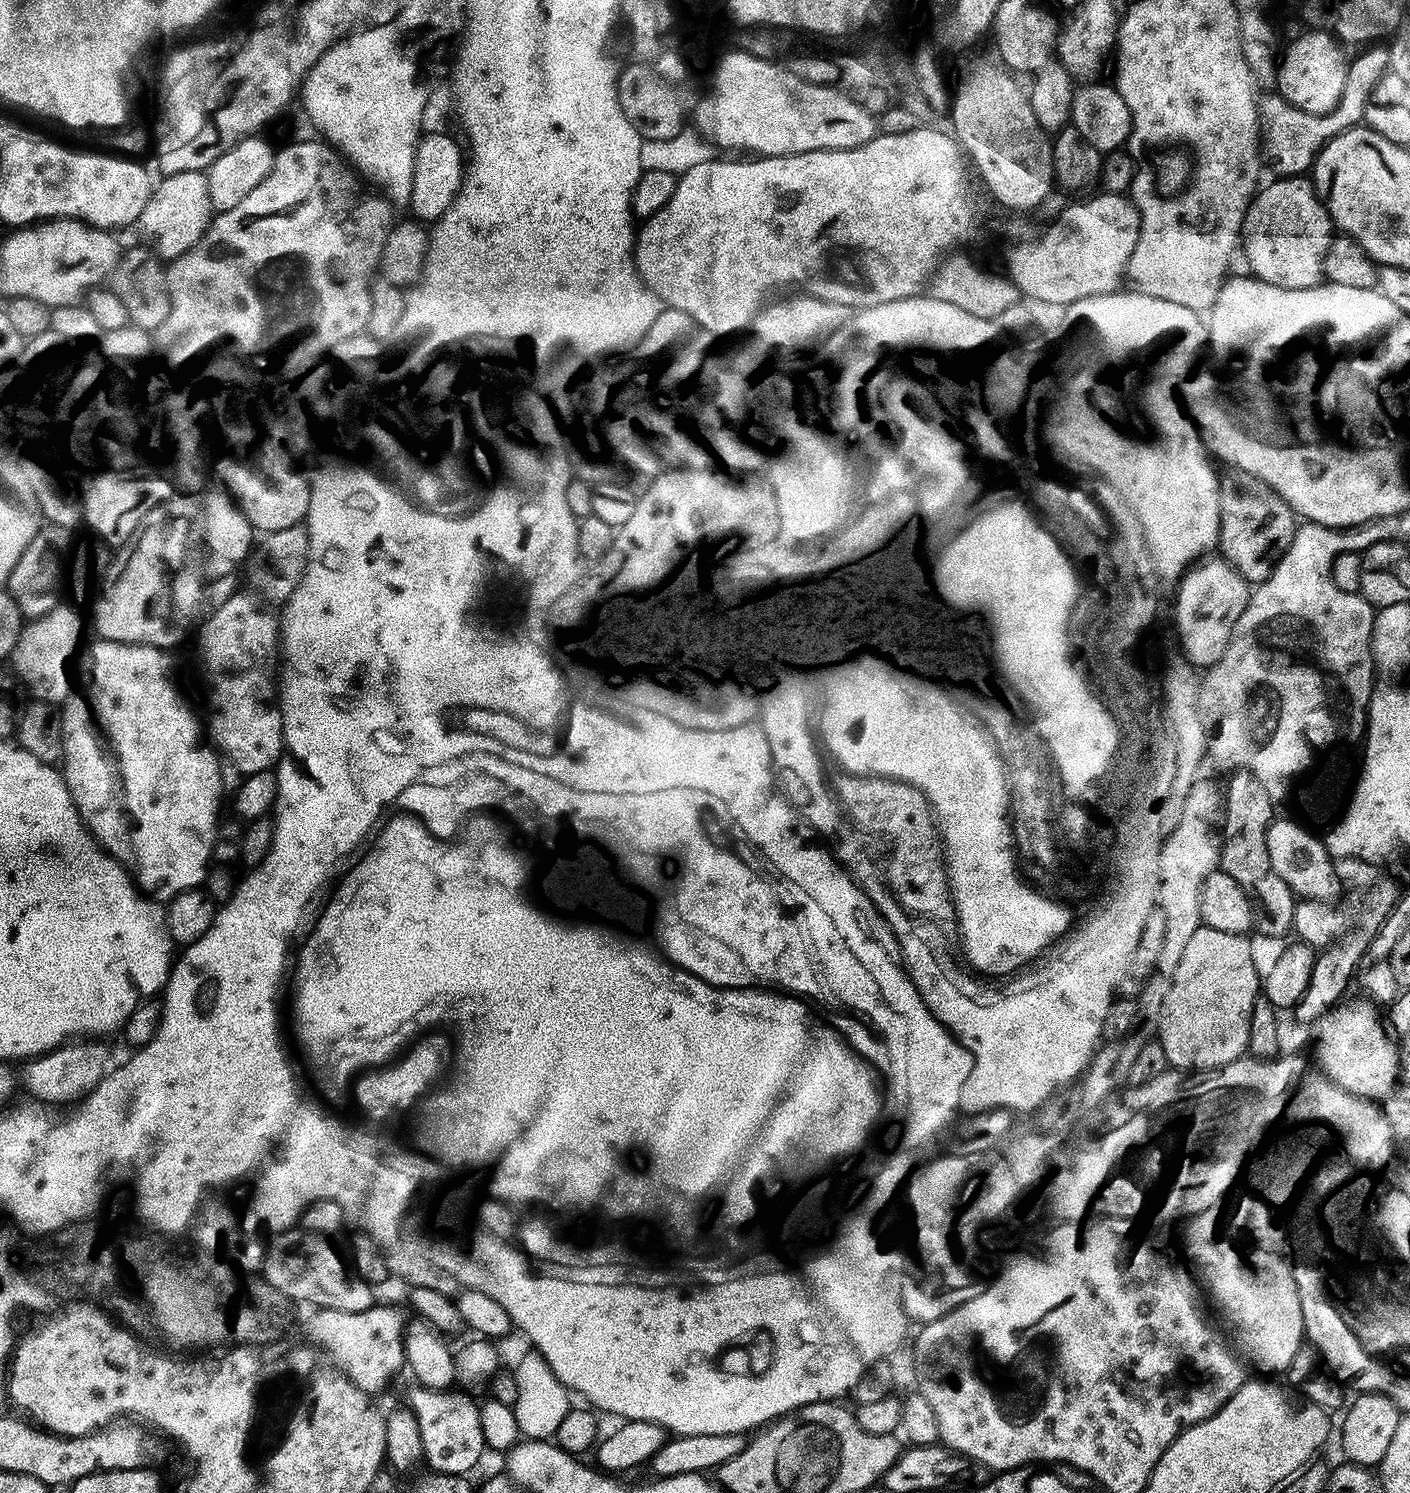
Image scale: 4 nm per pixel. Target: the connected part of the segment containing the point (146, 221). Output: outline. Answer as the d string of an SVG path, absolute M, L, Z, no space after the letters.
M187 172L163 177L153 187L150 198L146 202L146 210L142 210L138 228L144 231L147 247L157 256L171 262L176 257L186 254L204 237L204 231L212 222L213 211L210 194L206 190L204 172Z

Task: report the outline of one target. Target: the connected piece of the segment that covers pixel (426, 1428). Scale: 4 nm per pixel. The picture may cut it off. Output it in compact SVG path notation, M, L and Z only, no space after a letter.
M417 1384L411 1387L406 1406L418 1422L425 1465L428 1464L433 1473L446 1473L451 1476L469 1475L470 1470L486 1452L479 1405L472 1402L473 1397L469 1393L459 1390L436 1391Z

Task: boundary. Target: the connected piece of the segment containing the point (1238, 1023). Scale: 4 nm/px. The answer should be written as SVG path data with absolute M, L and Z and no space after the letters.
M1196 926L1186 939L1160 1007L1158 1039L1173 1069L1221 1068L1248 1052L1251 1012L1262 992L1262 976L1252 965L1243 935Z

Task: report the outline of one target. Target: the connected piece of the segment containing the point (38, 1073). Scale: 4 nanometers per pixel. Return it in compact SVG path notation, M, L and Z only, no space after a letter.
M77 1038L55 1048L52 1052L45 1052L37 1056L27 1065L22 1072L22 1088L29 1092L33 1101L45 1106L52 1104L72 1104L83 1101L89 1092L104 1081L104 1077L112 1071L114 1061L112 1052L107 1048L107 1043L96 1038Z

